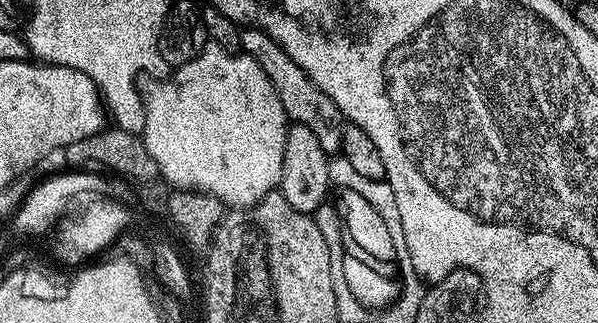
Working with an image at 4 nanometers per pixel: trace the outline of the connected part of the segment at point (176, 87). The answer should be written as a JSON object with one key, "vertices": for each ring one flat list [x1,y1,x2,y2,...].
{"vertices":[[206,43,198,56,191,58,191,62,176,65,170,75,164,78,153,78,148,81,150,84,143,88,143,103,145,105,145,130,143,139,147,146,147,154,155,158,160,179,166,180,177,190,188,190,191,192,204,192,206,196,219,198,222,204,233,210,244,210,258,204,268,192,274,191,280,185,281,171,283,170,283,146,289,133,290,121,283,110,283,102,279,102,279,94,275,94,271,86,271,78,263,74,261,67,244,54,234,54,223,50,218,44]]}

